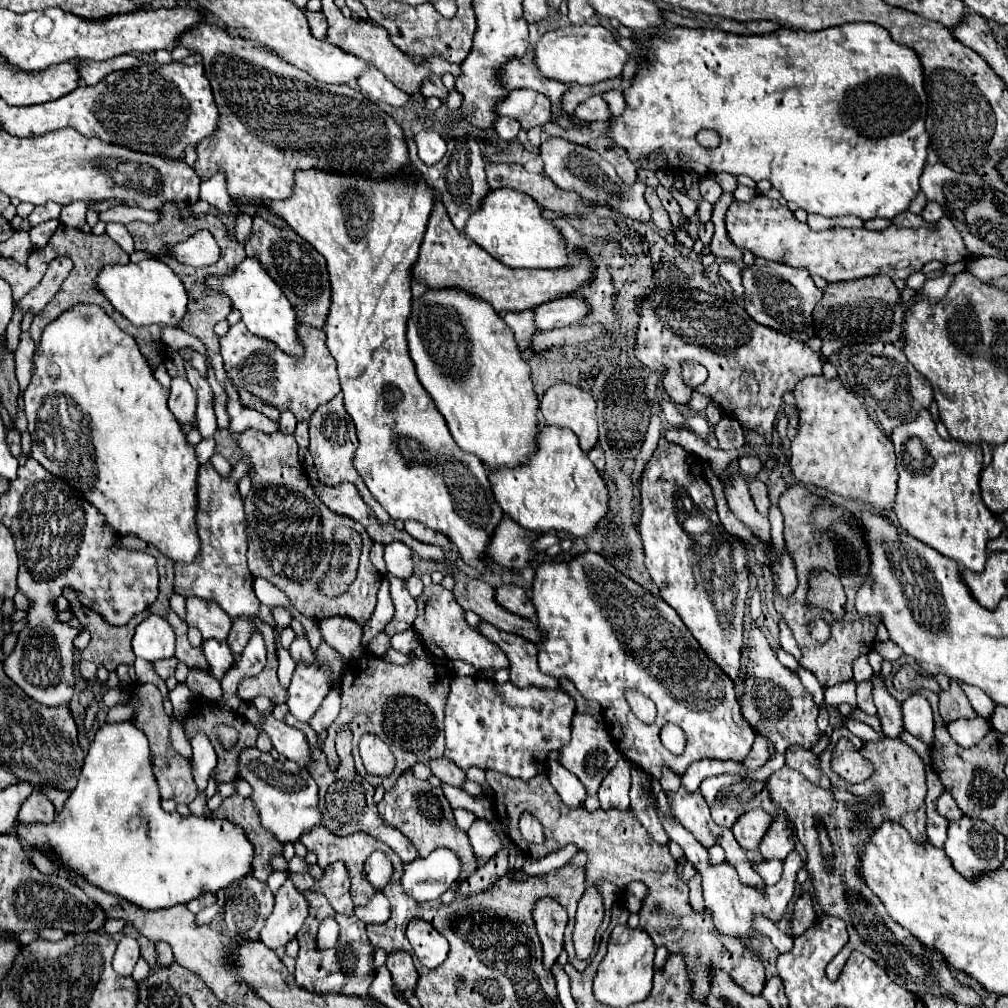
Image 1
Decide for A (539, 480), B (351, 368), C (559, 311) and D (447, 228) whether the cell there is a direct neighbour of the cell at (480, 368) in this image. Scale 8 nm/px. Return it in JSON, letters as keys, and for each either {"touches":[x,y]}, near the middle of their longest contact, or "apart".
{"A":{"touches":[528,458]},"B":{"touches":[432,398]},"C":"apart","D":{"touches":[470,295]}}

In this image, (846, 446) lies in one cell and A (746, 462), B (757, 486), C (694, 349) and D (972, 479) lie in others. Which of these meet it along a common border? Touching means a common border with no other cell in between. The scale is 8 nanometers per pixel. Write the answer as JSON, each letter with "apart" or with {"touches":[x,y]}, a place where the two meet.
{"A":"apart","B":"apart","C":{"touches":[805,377]},"D":{"touches":[896,469]}}

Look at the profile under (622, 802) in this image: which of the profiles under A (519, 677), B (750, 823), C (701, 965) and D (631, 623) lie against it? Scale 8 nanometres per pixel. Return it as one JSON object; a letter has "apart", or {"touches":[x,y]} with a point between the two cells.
{"A":"apart","B":"apart","C":{"touches":[613,808]},"D":{"touches":[626,759]}}

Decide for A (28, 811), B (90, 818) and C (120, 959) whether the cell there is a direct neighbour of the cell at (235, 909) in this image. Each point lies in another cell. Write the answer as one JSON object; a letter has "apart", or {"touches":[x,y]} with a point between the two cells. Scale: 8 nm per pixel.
{"A":"apart","B":{"touches":[238,880]},"C":"apart"}

